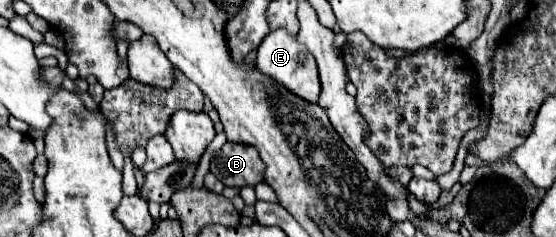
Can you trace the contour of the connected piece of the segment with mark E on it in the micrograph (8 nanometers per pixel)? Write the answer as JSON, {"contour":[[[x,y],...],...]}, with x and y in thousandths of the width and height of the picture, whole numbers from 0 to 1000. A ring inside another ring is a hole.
{"contour":[[[495,127],[495,135],[480,143],[477,169],[473,169],[473,186],[462,211],[459,270],[462,270],[466,304],[473,304],[477,321],[491,329],[495,346],[502,346],[505,363],[513,363],[531,405],[538,405],[538,414],[545,414],[552,430],[563,430],[563,439],[574,422],[577,354],[574,354],[574,312],[570,312],[570,287],[567,287],[567,245],[520,135]]]}

